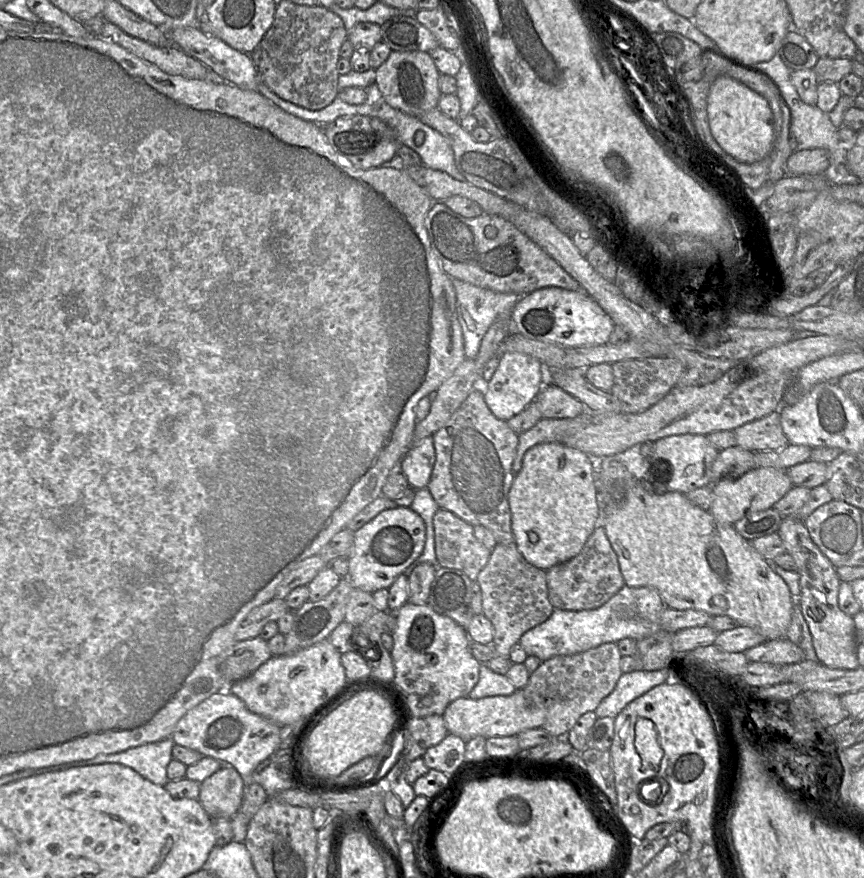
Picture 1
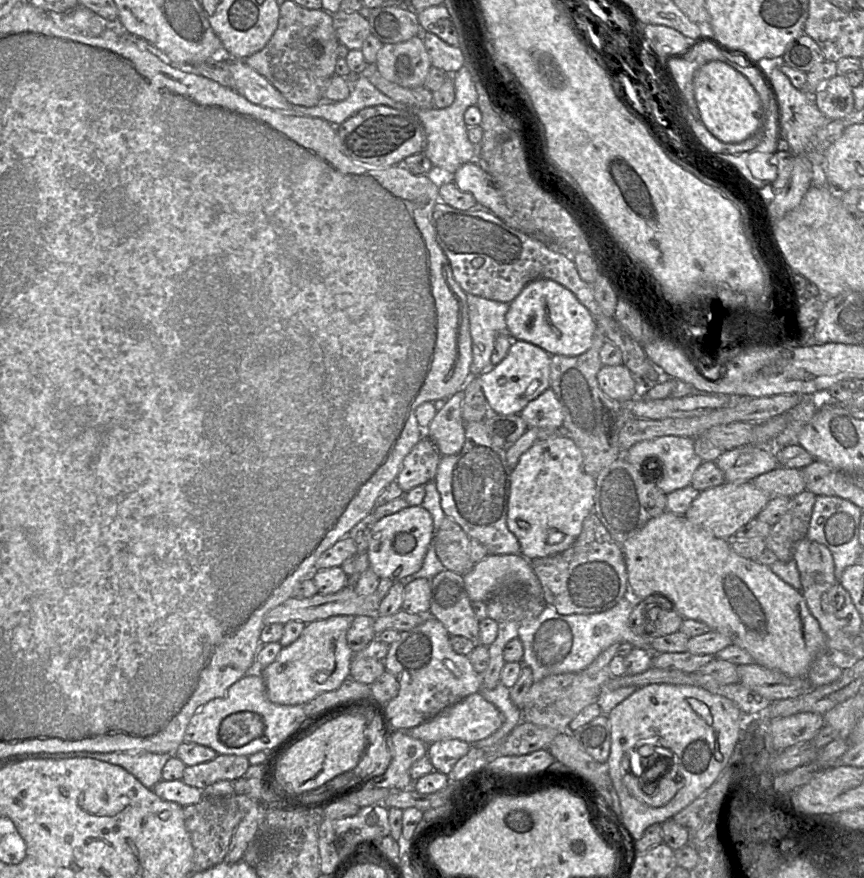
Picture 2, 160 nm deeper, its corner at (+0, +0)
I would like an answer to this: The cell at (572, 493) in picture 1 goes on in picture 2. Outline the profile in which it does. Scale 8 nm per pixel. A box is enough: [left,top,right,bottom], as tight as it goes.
[507,433,596,561]

